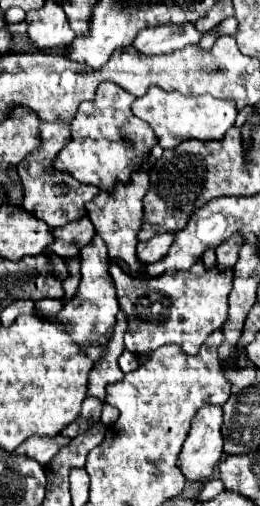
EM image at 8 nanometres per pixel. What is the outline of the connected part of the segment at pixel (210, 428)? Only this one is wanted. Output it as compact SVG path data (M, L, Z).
M207 405L199 409L191 423L191 431L179 453L179 469L187 483L207 479L223 455L223 409Z

